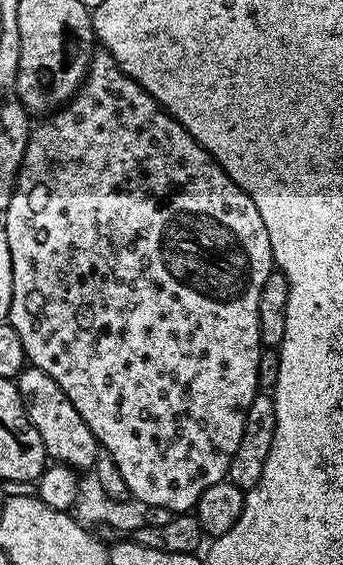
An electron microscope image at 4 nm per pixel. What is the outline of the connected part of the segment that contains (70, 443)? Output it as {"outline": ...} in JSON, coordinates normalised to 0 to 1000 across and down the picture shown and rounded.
{"outline":[[[96,648],[67,651],[47,678],[93,754],[105,754],[105,761],[117,761],[117,775],[128,775],[137,809],[172,823],[219,832],[271,830],[292,788],[268,761],[257,761],[257,747],[245,747],[222,719],[198,712],[198,697],[187,697],[187,690],[175,690],[175,683],[163,683],[163,676],[152,676],[152,669],[128,662],[128,655]]]}

